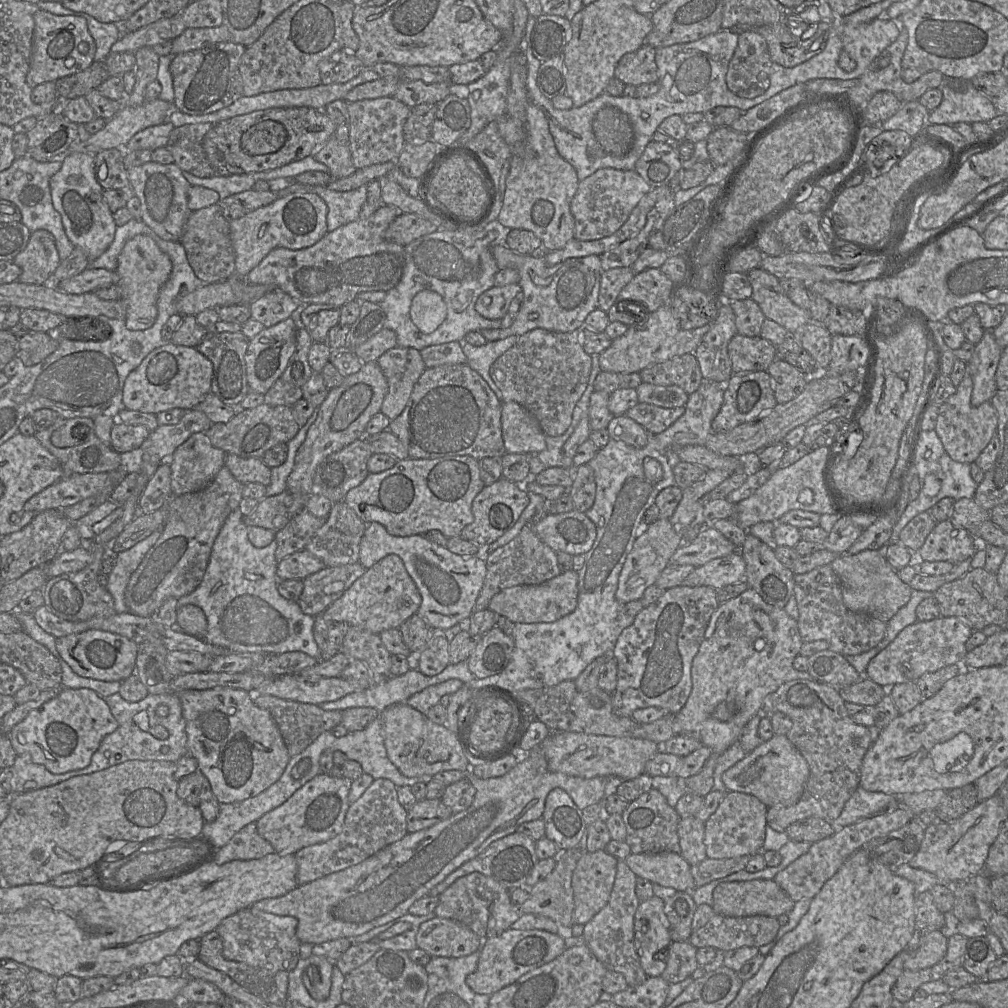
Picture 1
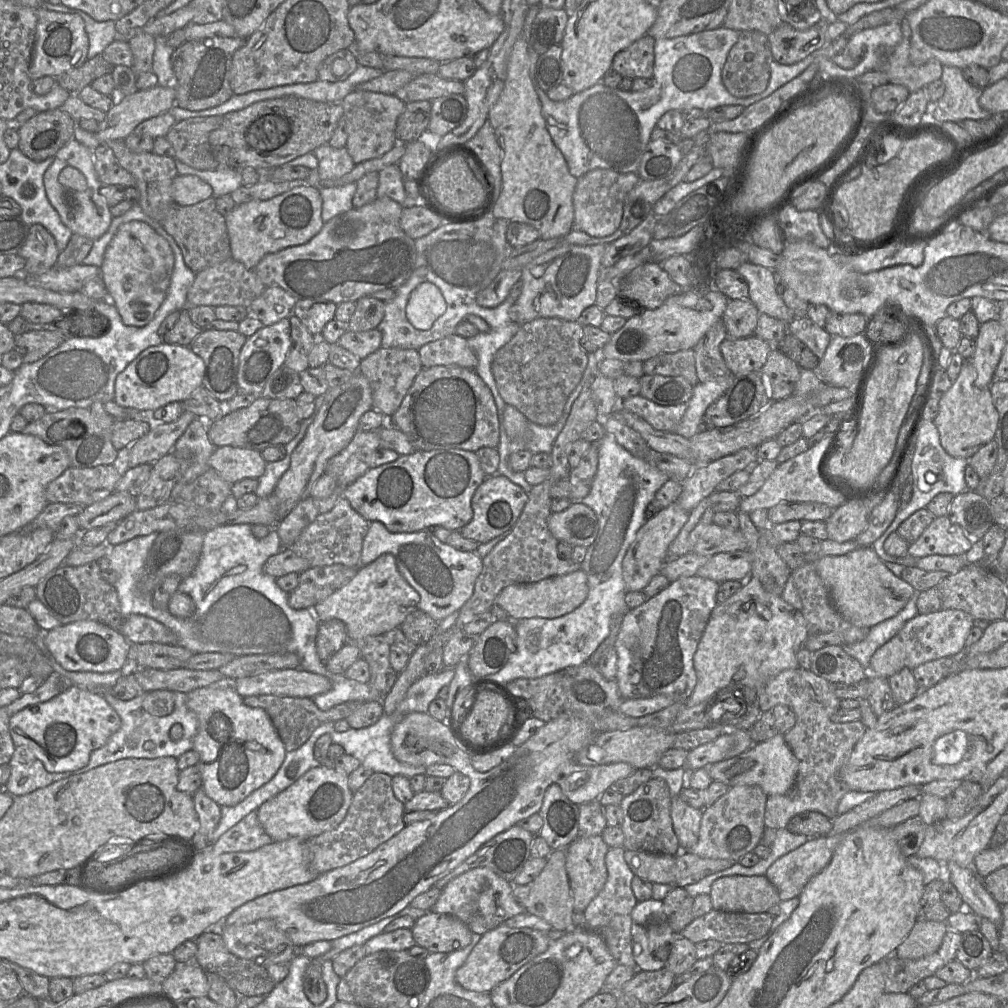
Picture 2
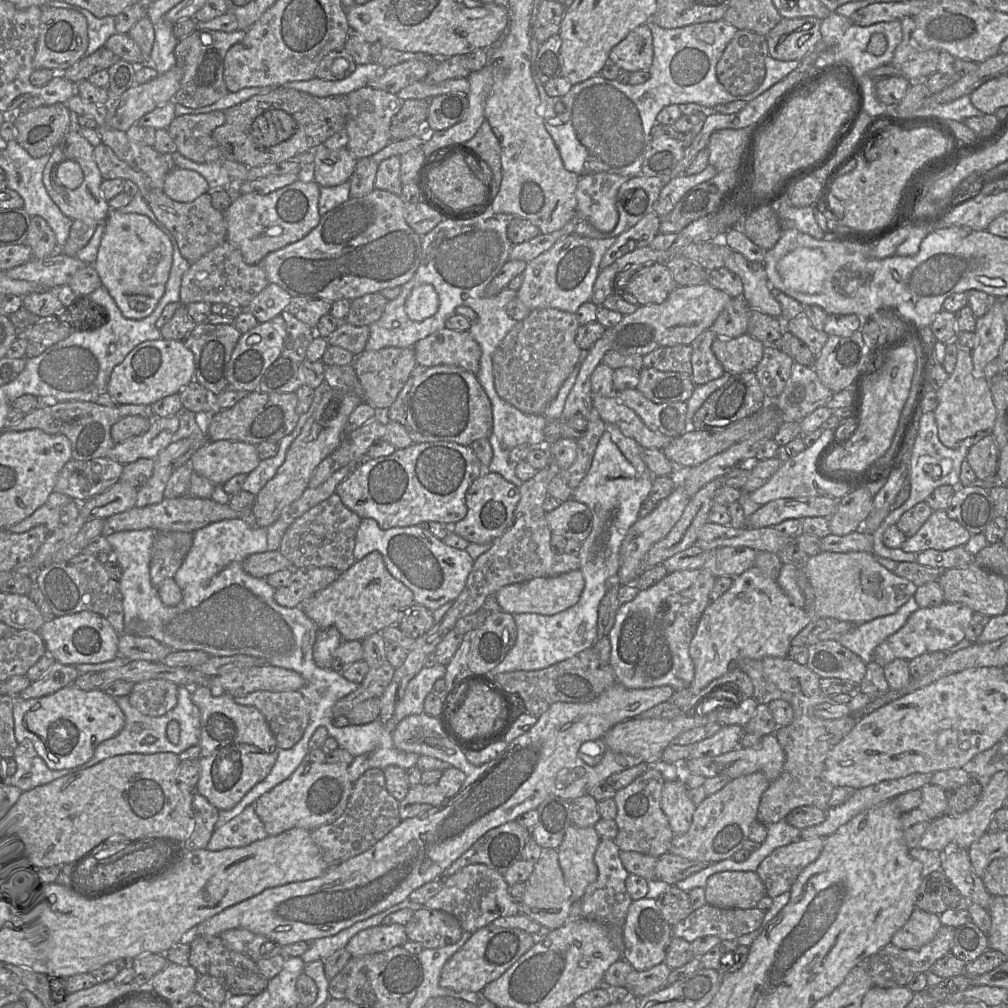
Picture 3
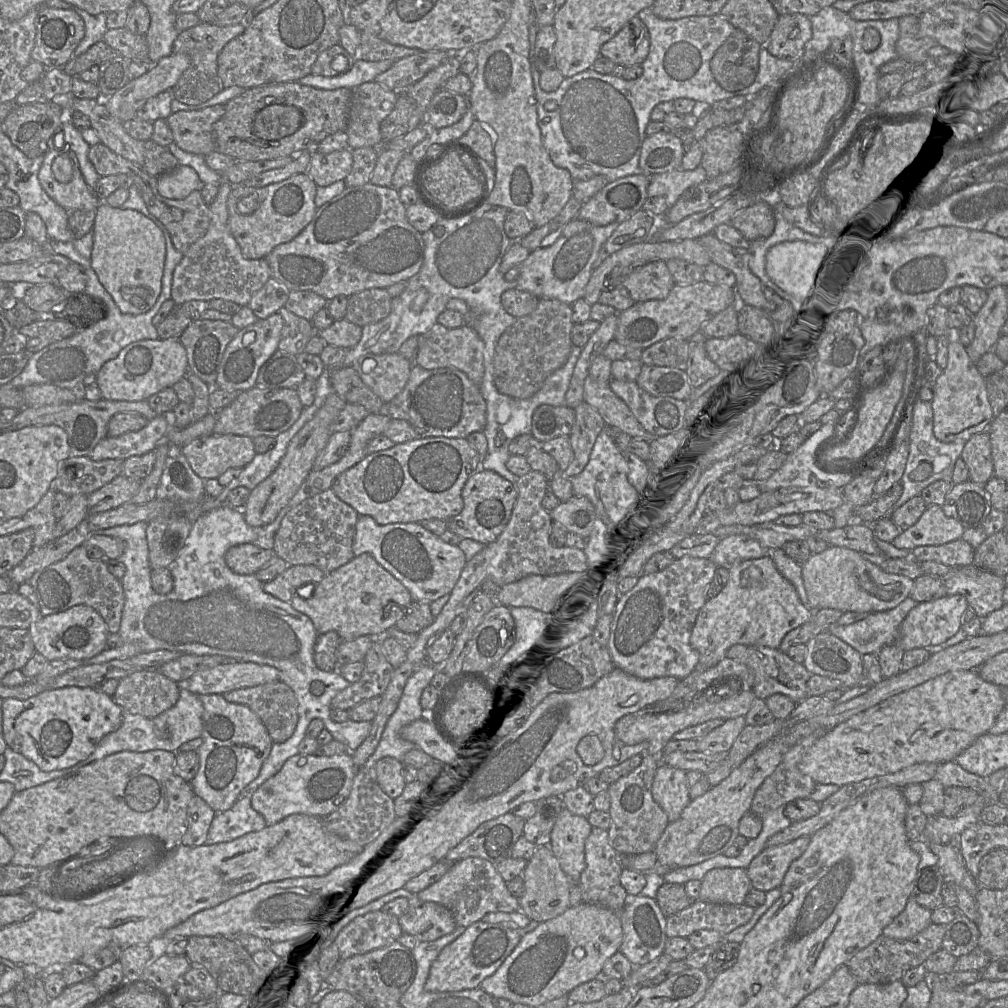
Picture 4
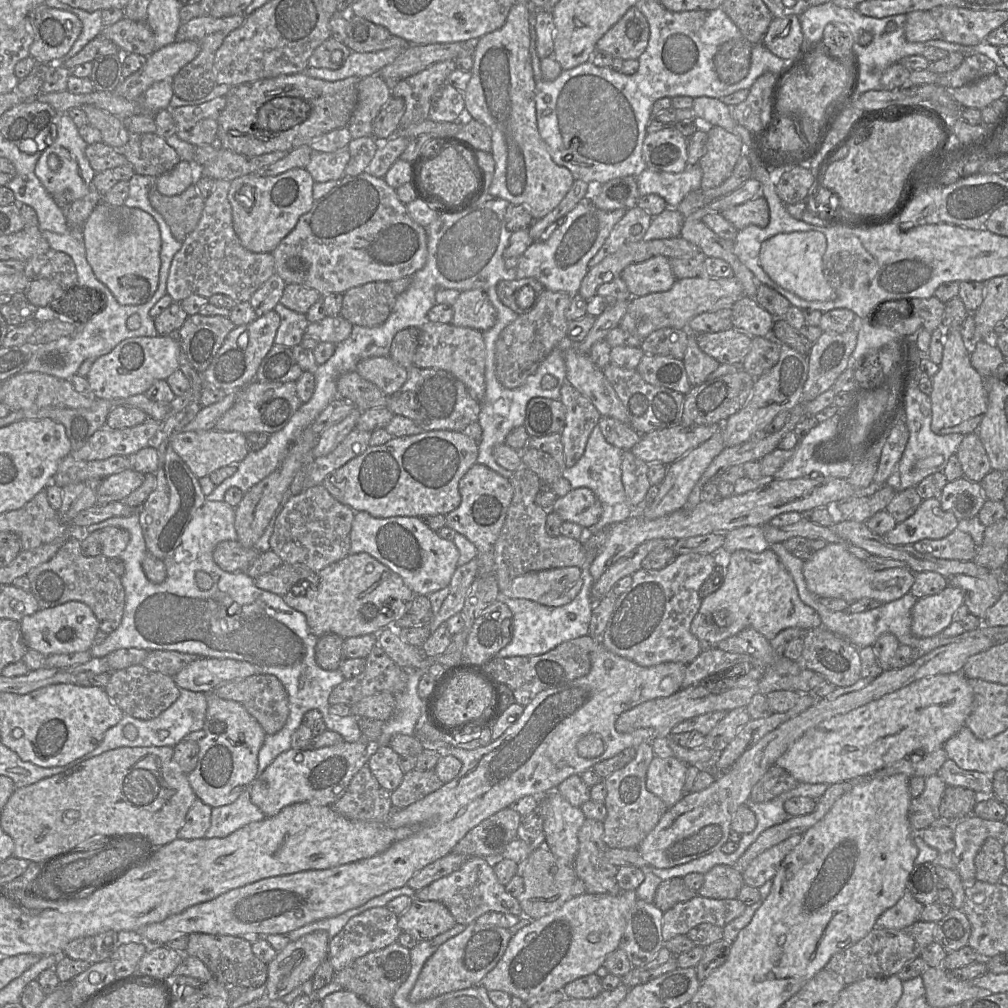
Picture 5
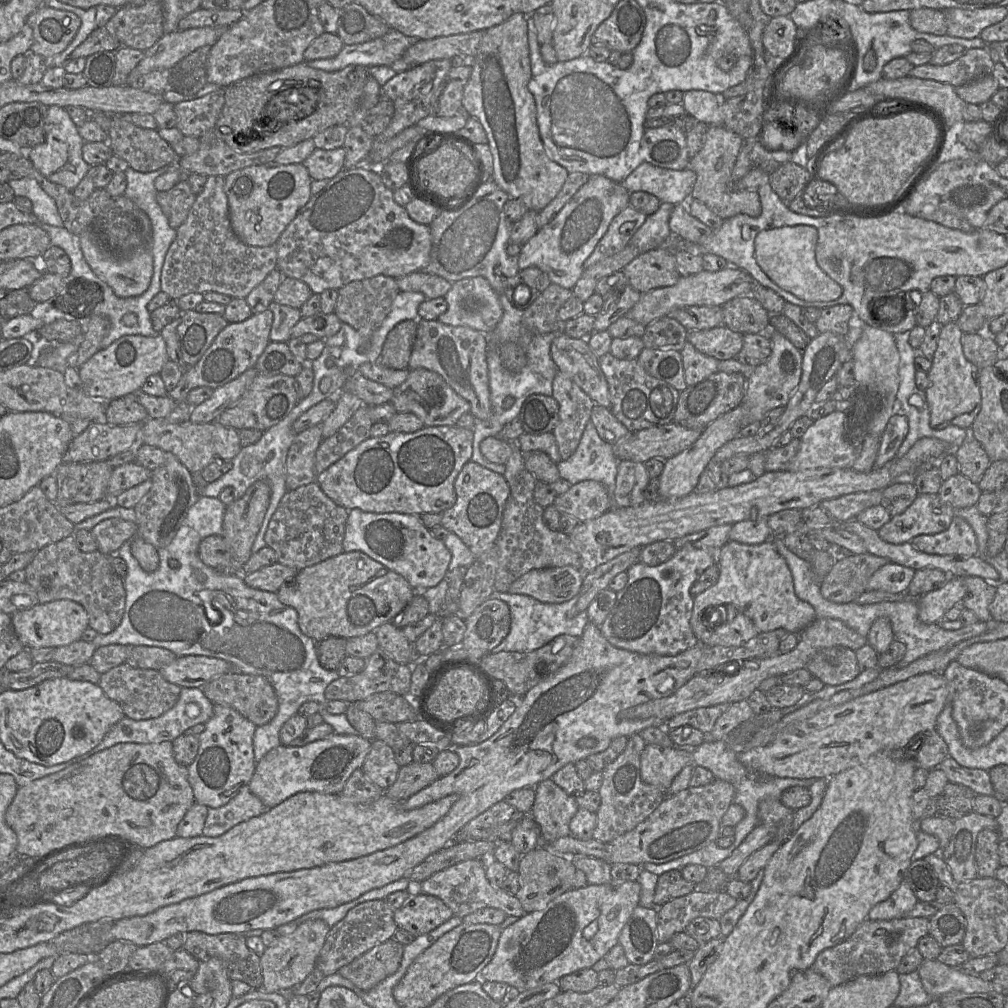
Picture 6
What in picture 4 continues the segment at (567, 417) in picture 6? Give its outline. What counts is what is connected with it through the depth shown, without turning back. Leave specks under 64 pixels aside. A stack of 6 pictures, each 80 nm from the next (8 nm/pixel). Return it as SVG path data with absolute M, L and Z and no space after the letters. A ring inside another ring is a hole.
M585 401L575 409L575 424L568 436L574 457L563 472L567 478L578 475L589 462L590 454L599 433L608 429L598 411Z

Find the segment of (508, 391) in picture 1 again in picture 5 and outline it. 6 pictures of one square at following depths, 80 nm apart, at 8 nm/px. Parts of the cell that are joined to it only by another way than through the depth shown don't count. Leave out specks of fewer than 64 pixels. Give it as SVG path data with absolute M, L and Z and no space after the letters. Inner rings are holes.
M544 290L535 306L508 325L496 342L496 375L502 386L515 389L523 386L533 375L540 363L555 348L568 348L572 344L567 338L568 320L565 312L571 302L571 296L564 292Z

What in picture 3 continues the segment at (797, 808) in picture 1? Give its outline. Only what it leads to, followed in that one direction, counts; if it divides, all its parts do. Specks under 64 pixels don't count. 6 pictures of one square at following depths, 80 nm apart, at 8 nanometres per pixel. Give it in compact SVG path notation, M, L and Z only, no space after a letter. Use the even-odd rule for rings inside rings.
M764 657L762 659L741 659L738 668L752 680L753 698L758 704L768 704L781 699L793 709L792 722L778 727L774 732L785 752L785 762L780 776L770 782L763 793L757 819L765 825L785 820L786 816L800 806L815 806L822 810L829 808L834 786L824 777L825 760L831 749L838 744L854 727L858 718L847 716L840 719L822 719L813 714L813 708L828 701L820 689L820 677L806 665L800 665L789 657Z

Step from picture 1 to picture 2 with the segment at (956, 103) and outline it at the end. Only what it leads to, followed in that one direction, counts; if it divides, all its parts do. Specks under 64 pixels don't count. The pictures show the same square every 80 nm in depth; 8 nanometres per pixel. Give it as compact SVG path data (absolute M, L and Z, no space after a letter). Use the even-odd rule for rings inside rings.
M944 65L941 79L945 85L944 95L938 102L931 103L931 112L937 123L958 123L964 119L980 121L992 116L979 104L982 89L971 85L964 78L962 69Z

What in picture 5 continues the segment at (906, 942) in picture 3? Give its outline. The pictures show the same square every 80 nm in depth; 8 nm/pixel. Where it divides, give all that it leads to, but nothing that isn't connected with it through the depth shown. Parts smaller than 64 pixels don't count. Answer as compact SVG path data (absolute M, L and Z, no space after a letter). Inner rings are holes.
M906 888L899 901L878 917L876 926L897 930L906 928L920 921L923 907Z

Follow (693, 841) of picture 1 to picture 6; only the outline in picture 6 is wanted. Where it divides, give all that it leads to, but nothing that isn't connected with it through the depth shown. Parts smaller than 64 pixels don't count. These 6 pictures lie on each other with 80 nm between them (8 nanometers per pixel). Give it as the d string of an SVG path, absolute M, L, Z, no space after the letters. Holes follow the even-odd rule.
M646 744L640 757L642 780L668 794L673 779L691 762L691 749Z

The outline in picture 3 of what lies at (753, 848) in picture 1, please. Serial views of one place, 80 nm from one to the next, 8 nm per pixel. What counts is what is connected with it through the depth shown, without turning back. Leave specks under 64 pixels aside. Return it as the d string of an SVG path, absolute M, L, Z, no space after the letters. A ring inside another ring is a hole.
M761 772L729 780L721 790L696 805L689 830L682 835L674 835L670 853L709 864L732 858L749 840L751 825L758 820L760 800L769 784Z

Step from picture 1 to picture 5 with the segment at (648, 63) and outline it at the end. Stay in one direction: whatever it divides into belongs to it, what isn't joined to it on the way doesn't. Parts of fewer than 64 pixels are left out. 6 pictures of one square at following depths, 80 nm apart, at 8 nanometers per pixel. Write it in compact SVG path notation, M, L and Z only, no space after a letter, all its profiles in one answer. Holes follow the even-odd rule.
M630 7L626 13L597 41L596 49L622 60L638 60L649 39L649 24L643 13Z

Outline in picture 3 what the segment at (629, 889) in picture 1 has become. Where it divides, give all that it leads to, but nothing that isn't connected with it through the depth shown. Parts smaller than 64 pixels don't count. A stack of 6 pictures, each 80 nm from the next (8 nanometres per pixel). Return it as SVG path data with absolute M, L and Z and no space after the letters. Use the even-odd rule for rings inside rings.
M600 838L599 845L594 854L594 862L598 869L598 876L595 882L590 884L581 899L584 917L604 925L608 936L624 959L625 942L623 929L628 914L628 909L633 902L626 889L626 879L629 872L623 866L620 859L620 849L614 840Z

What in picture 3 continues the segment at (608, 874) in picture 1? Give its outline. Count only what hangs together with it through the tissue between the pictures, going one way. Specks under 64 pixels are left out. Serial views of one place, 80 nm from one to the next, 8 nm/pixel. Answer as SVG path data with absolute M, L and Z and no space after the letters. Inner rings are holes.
M573 824L557 848L564 881L572 892L572 903L581 901L586 888L597 879L594 854L599 842L600 836L593 827Z

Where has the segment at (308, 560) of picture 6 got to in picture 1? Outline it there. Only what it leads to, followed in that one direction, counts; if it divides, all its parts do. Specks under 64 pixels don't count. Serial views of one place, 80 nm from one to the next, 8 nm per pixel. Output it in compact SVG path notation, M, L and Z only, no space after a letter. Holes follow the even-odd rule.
M345 501L334 503L325 523L316 531L304 550L319 558L326 567L359 562L360 544L367 524Z

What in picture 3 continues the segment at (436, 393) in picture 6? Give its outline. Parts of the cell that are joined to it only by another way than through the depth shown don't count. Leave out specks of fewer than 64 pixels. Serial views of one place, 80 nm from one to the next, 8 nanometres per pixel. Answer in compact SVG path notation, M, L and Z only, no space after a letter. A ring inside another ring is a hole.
M417 365L395 402L380 414L385 422L403 425L413 443L454 442L471 446L475 440L488 439L493 429L492 405L478 376L453 365Z

